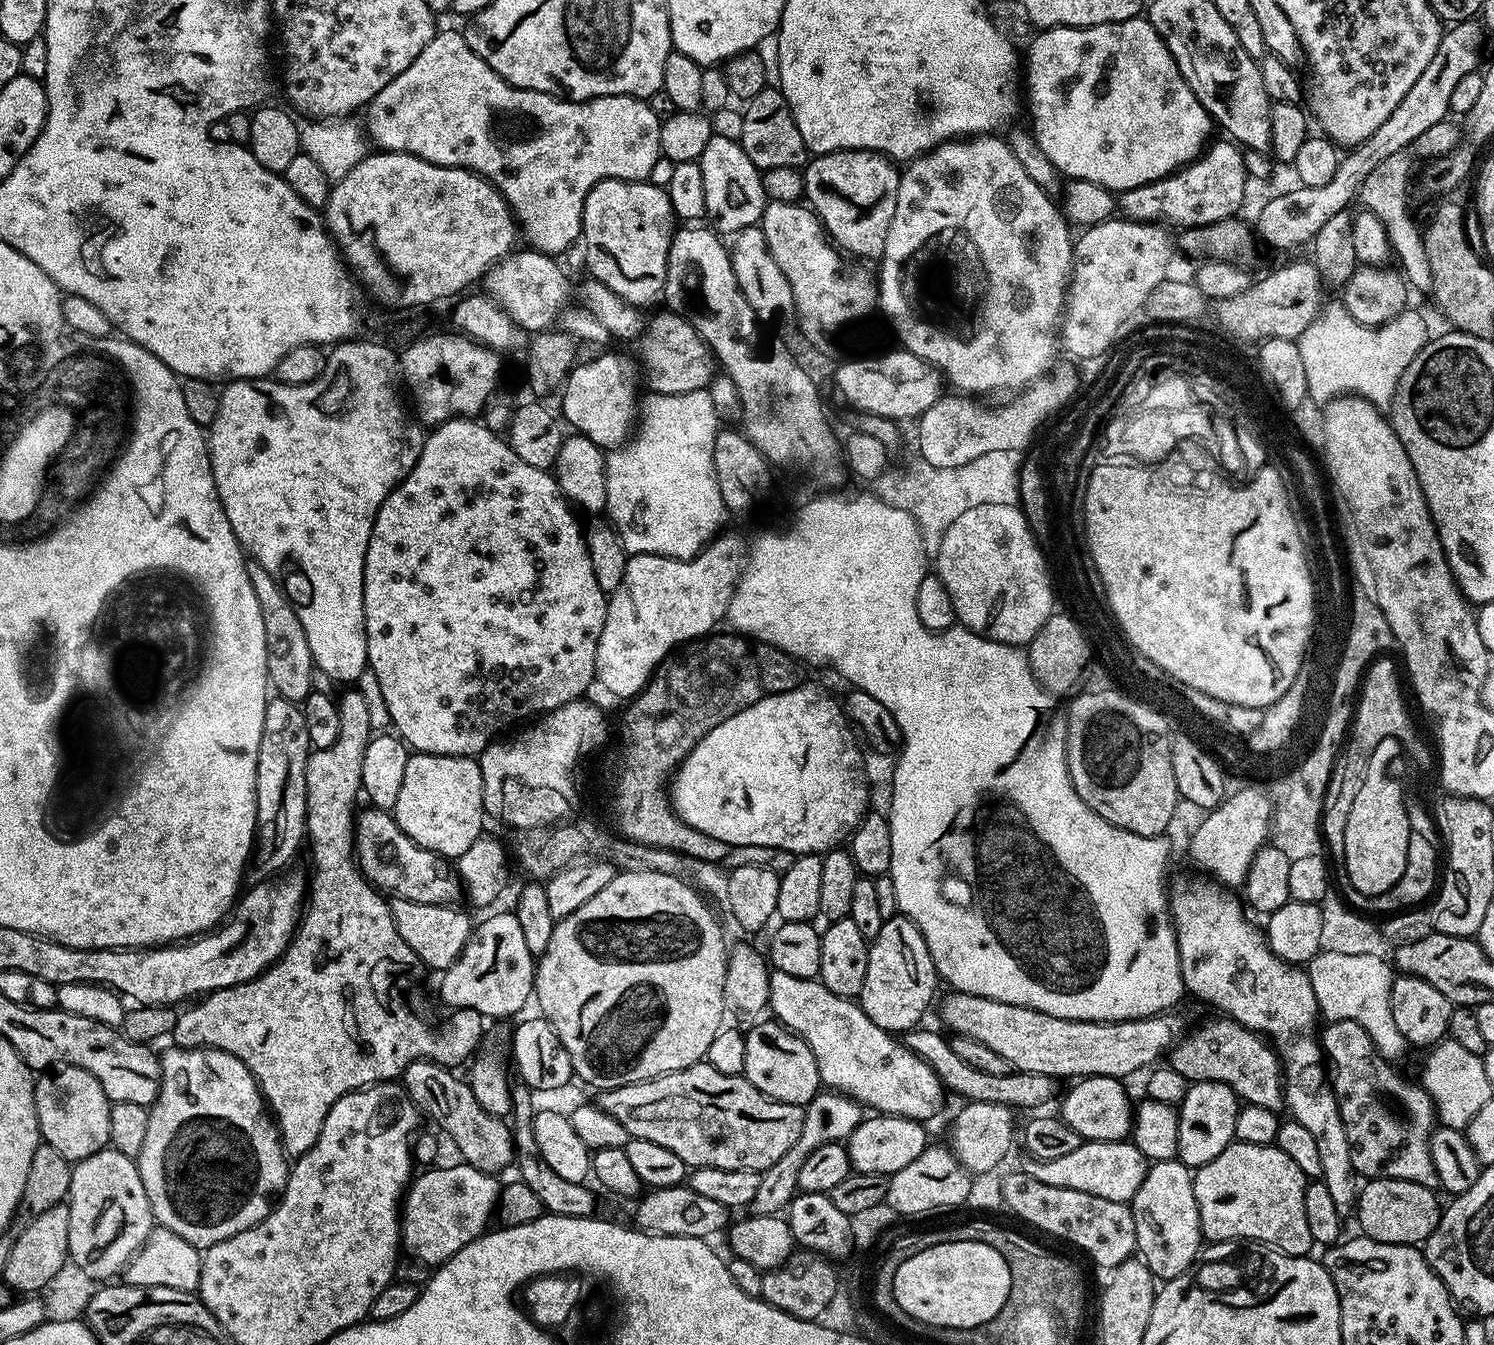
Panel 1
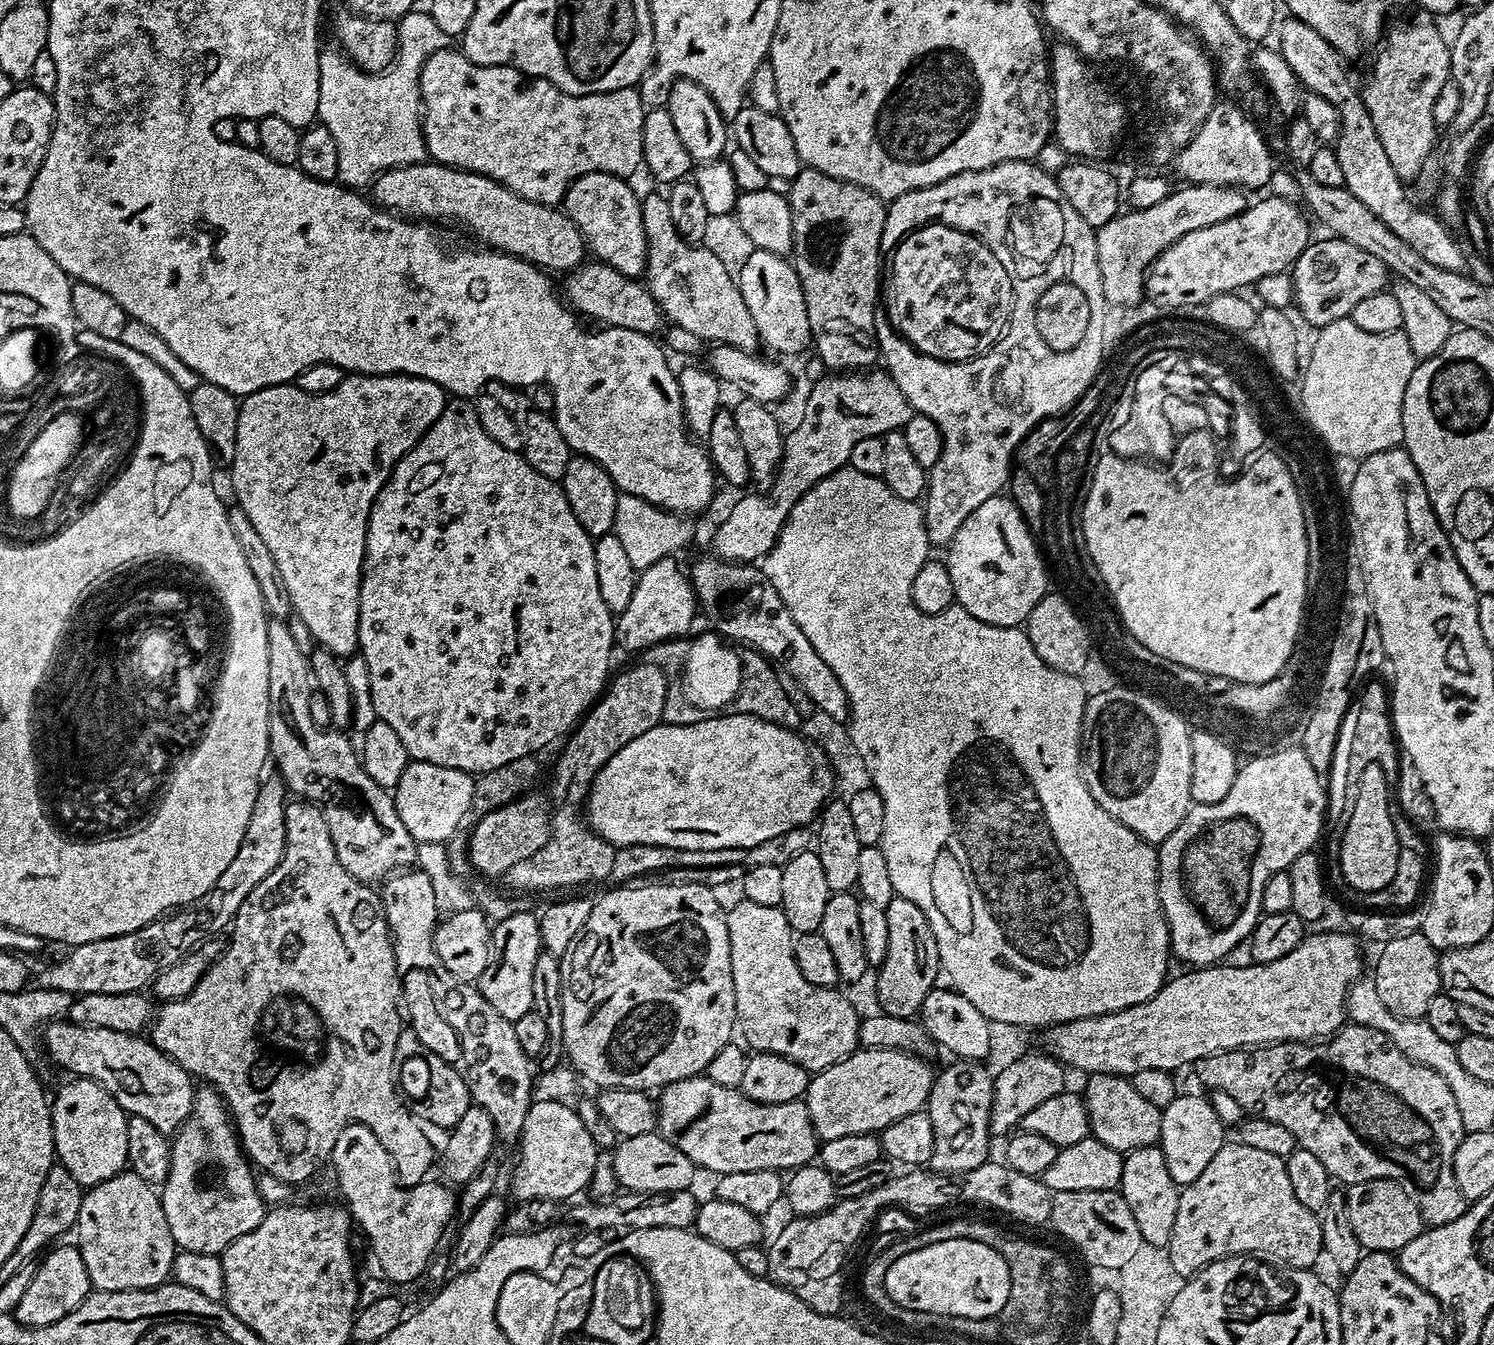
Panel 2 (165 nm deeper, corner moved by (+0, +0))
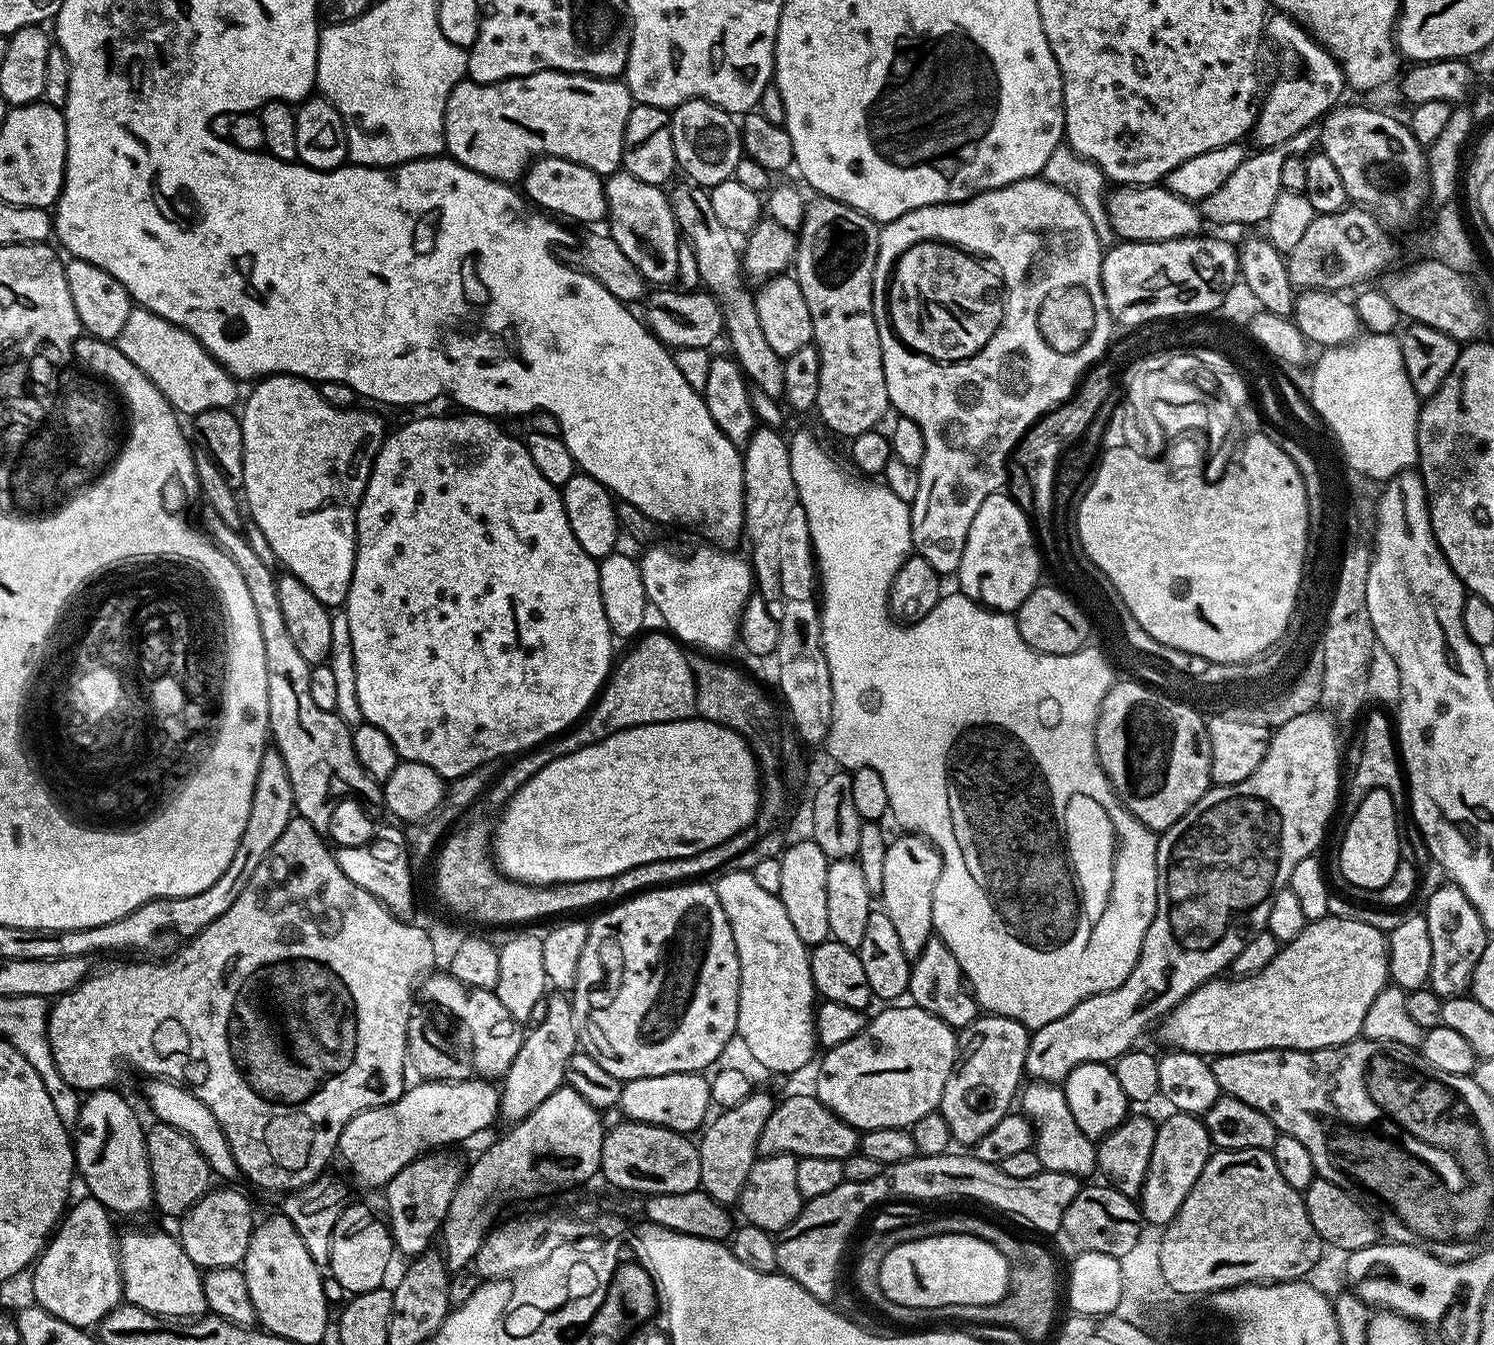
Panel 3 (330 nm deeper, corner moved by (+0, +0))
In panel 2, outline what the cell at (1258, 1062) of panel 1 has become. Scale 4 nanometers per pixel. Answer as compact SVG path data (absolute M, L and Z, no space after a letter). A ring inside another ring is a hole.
M1345 1023L1337 1032L1331 1036L1321 1039L1319 1042L1281 1042L1279 1044L1262 1044L1250 1048L1235 1048L1225 1052L1215 1052L1206 1058L1197 1060L1194 1065L1196 1076L1208 1087L1209 1093L1221 1092L1231 1094L1238 1098L1238 1106L1248 1116L1266 1118L1270 1122L1278 1122L1278 1126L1286 1126L1290 1134L1294 1134L1299 1147L1310 1150L1310 1154L1315 1154L1322 1161L1322 1166L1331 1174L1333 1181L1342 1182L1341 1185L1361 1184L1371 1180L1395 1180L1398 1184L1403 1184L1404 1189L1412 1195L1412 1200L1418 1206L1420 1219L1425 1225L1437 1228L1446 1222L1454 1222L1466 1211L1466 1201L1458 1182L1454 1178L1454 1154L1458 1146L1465 1138L1465 1130L1462 1126L1462 1114L1458 1114L1458 1102L1454 1098L1454 1090L1446 1086L1446 1078L1402 1054L1382 1030L1374 1030L1370 1026L1361 1024Z

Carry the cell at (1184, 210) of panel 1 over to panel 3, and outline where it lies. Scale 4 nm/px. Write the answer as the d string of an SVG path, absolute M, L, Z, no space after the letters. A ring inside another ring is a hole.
M1273 11L1267 17L1266 36L1280 51L1280 77L1273 82L1269 92L1267 89L1259 105L1254 137L1260 148L1277 148L1303 128L1313 127L1337 107L1341 103L1340 95L1346 92L1346 81L1340 64L1324 49L1323 44L1299 20L1293 20L1285 12Z

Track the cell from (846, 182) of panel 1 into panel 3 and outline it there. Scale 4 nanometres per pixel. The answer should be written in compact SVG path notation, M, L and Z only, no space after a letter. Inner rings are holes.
M817 195L807 201L800 235L796 237L794 275L806 298L812 319L812 338L820 355L820 378L815 411L832 432L851 438L866 434L890 412L886 378L882 366L882 346L878 326L872 313L872 275L878 258L881 225L866 214L828 196Z

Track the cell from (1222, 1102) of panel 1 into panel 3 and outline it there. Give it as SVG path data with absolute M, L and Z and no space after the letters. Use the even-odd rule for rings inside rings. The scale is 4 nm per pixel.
M1177 1111L1168 1115L1172 1116L1166 1117L1164 1121L1161 1119L1156 1129L1154 1154L1150 1154L1146 1182L1138 1197L1141 1217L1152 1226L1172 1223L1182 1202L1186 1202L1186 1194L1190 1194L1190 1186L1198 1182L1202 1166L1206 1166L1214 1151L1212 1139L1201 1117Z

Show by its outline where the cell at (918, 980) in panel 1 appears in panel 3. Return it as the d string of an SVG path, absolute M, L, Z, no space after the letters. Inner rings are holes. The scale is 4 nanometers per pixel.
M900 834L900 837L889 843L886 850L886 863L884 863L882 873L882 890L878 893L878 900L882 903L882 910L886 914L886 918L890 918L890 922L894 925L894 930L898 933L902 945L902 951L906 954L909 962L916 959L918 954L922 954L922 950L926 946L928 940L933 939L934 929L932 927L932 919L934 918L934 890L938 886L938 878L942 874L942 858L940 851L930 843L930 841L919 834Z

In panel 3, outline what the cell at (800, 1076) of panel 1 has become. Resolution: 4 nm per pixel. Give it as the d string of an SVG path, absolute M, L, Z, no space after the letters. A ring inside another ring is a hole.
M754 1090L742 1102L738 1102L738 1106L723 1109L719 1114L716 1114L720 1116L713 1115L707 1121L703 1131L699 1133L698 1147L700 1149L700 1161L702 1162L700 1188L707 1196L714 1198L714 1202L732 1206L739 1201L742 1186L746 1186L746 1174L750 1174L750 1166L758 1159L760 1135L766 1126L766 1118L770 1118L773 1107L774 1099L772 1100L770 1093Z

